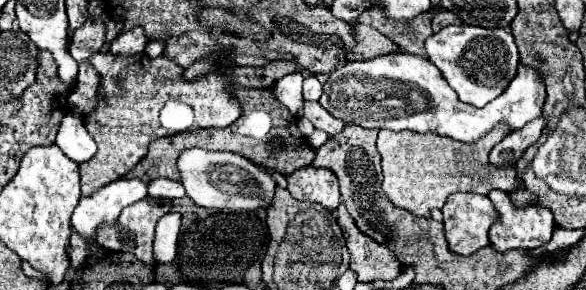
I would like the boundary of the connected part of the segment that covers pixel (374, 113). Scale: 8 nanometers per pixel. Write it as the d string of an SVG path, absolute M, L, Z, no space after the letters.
M390 53L372 61L344 63L328 77L320 97L320 105L330 115L346 123L392 131L430 131L436 135L450 135L450 139L462 143L478 141L500 123L508 125L512 131L522 129L526 123L542 115L544 101L544 75L538 69L520 63L516 77L510 81L500 97L496 97L482 109L472 107L456 97L456 93L450 89L434 63L410 53Z

